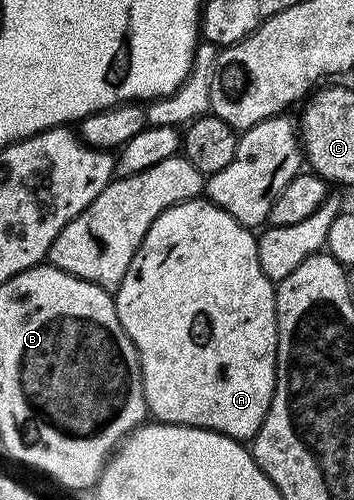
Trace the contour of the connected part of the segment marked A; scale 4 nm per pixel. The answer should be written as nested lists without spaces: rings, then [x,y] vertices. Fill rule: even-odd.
[[[185,199],[183,203],[164,209],[164,213],[160,213],[160,217],[152,221],[148,233],[144,233],[144,241],[140,241],[140,249],[136,249],[136,257],[132,257],[132,265],[128,265],[128,273],[124,273],[124,277],[118,282],[113,297],[116,317],[120,317],[120,325],[124,333],[128,333],[138,354],[146,410],[157,422],[175,423],[177,427],[203,427],[206,431],[215,431],[217,435],[226,435],[229,439],[253,440],[270,408],[278,376],[278,314],[275,290],[275,280],[269,279],[260,267],[258,235],[251,228],[240,225],[236,217],[232,217],[209,199]]]

